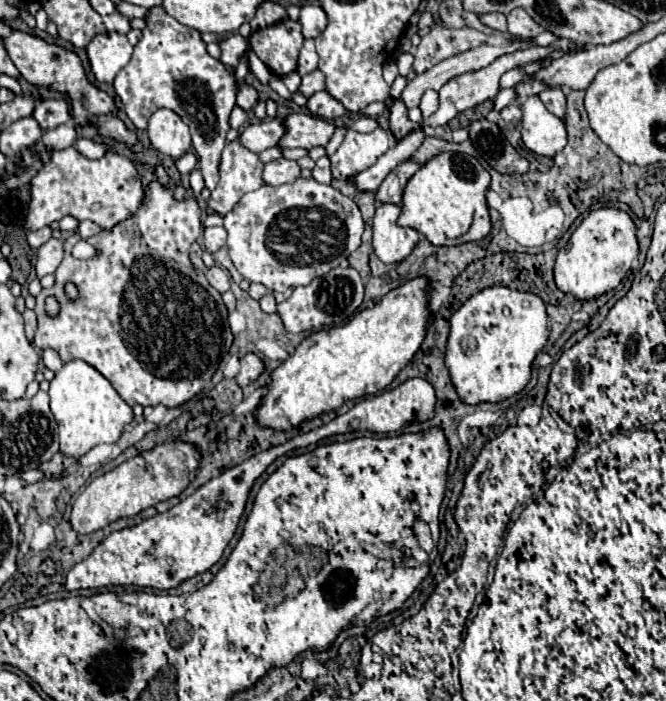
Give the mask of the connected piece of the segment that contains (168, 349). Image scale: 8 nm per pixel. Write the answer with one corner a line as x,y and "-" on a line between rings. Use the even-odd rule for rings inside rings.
150,183
140,209
126,221
118,223
110,231
100,231
90,237
88,243
96,247
96,255
80,261
72,255
72,247
80,241
78,233
72,233
64,241
64,261
56,269
56,283
50,289
42,289
36,297
38,331
34,345
38,349
54,349
62,361
82,359
98,369
118,391
128,405
166,405
180,407
190,401
212,379
218,363
232,345
232,331
228,327
228,311
220,293
206,281
204,273
198,273
188,259
190,245
202,235
202,211
196,199
176,201
172,191
160,183
-
64,283
76,283
80,297
68,301
64,295
-
46,297
56,297
60,313
50,317
46,313

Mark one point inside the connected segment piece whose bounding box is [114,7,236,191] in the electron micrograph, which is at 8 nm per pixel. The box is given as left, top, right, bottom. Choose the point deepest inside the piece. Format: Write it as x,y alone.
170,67

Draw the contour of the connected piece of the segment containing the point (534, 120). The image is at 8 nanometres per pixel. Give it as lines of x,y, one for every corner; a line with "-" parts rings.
534,95
522,105
522,141
524,145
544,157
554,157
566,145
564,121
554,117
542,101

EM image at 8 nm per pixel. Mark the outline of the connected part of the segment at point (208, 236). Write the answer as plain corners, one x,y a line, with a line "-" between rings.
206,227
204,229
204,247
208,253
218,251
226,245
226,229
224,227

